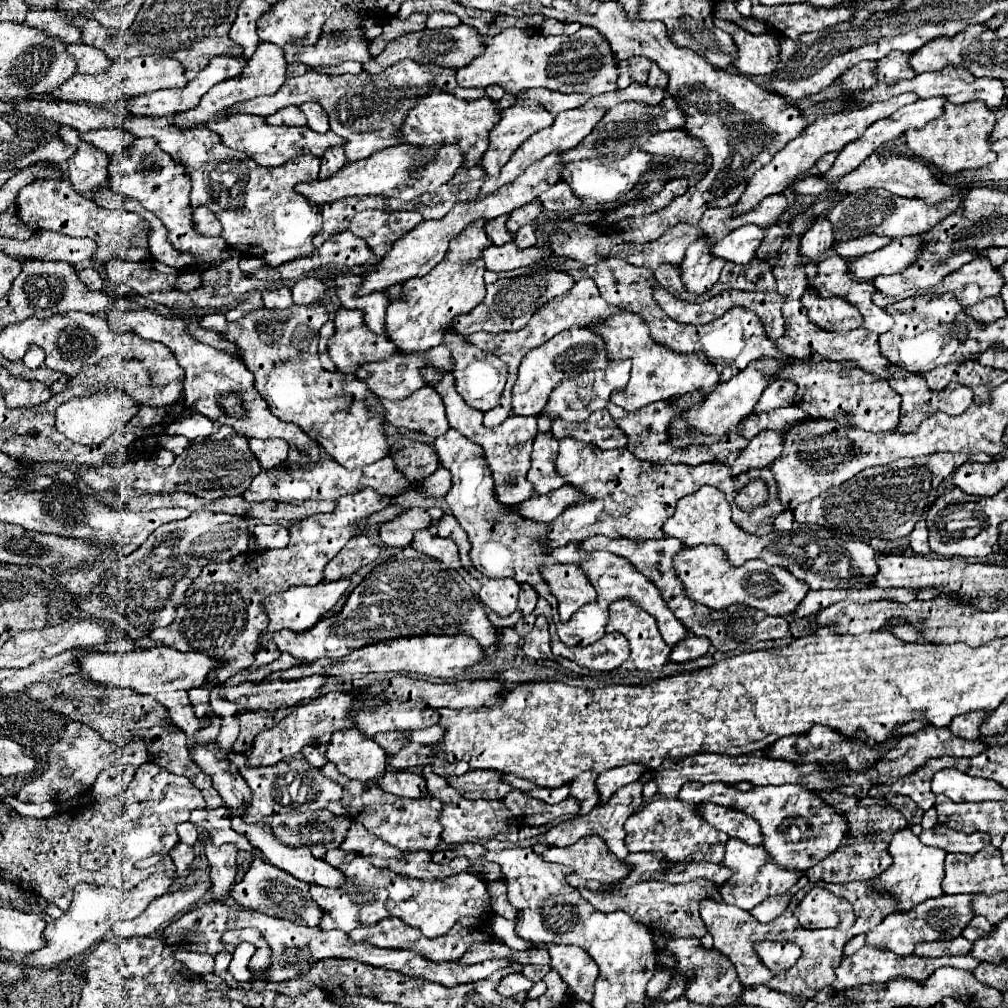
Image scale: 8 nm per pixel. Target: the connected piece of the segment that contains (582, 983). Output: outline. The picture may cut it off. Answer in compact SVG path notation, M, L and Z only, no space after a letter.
M544 945L550 953L550 967L560 973L578 1001L590 1003L594 993L594 981L598 977L598 965L586 951L574 945Z

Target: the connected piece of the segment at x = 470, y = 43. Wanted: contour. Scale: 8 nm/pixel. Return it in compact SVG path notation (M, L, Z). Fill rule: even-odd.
M460 23L458 27L442 27L438 31L422 29L418 33L402 35L396 41L390 41L388 47L378 57L374 57L372 61L368 61L364 65L364 69L368 73L382 73L402 59L412 59L422 65L438 65L438 67L458 69L458 67L466 67L466 63L470 63L470 59L476 59L478 55L482 55L482 51L484 51L484 41L478 35L478 31L474 31L474 27L466 27L464 23Z

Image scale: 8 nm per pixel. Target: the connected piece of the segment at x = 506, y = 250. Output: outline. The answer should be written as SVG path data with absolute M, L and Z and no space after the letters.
M506 243L504 247L488 247L482 251L482 259L488 263L490 271L516 269L516 267L538 263L546 257L548 257L548 253L542 253L536 247L518 249L514 243Z

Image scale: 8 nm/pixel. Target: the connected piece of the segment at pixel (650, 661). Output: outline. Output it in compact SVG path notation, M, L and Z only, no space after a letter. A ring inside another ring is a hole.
M618 599L610 605L608 631L620 631L630 641L632 653L626 659L626 663L620 667L620 671L632 671L632 669L660 671L666 665L672 647L662 639L656 623L654 623L654 617L648 611L642 611L642 607L638 607L638 603L634 603L632 599Z

